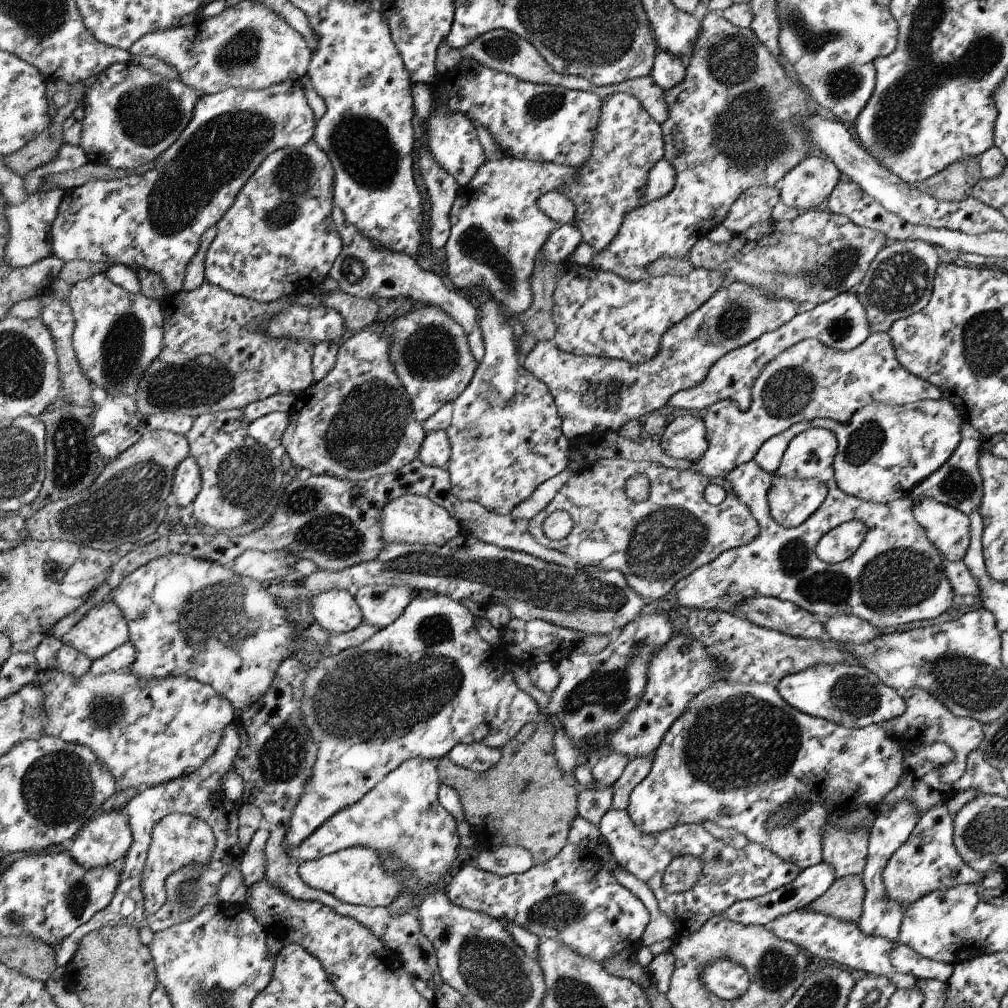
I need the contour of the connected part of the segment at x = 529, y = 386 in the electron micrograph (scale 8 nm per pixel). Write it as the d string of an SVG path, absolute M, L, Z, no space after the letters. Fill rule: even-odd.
M475 294L475 296L472 297L472 301L476 305L480 315L478 322L481 325L482 339L485 343L485 353L478 362L473 380L470 381L470 384L463 389L463 392L459 394L451 404L451 422L449 422L449 426L445 428L447 442L450 443L450 458L445 467L450 477L451 494L453 494L457 500L479 504L479 506L485 508L487 512L497 516L503 516L504 514L509 514L517 504L529 498L533 490L535 490L535 487L539 486L541 482L545 482L548 478L555 476L555 474L561 472L561 470L567 466L567 448L569 448L569 444L567 444L567 440L565 440L566 435L563 434L562 430L559 430L559 424L562 424L562 418L558 414L553 395L550 393L550 390L547 390L546 383L535 378L535 375L531 374L530 371L523 366L519 366L519 353L515 348L515 342L513 342L512 322L505 316L503 306L499 306L497 300L491 298L489 294Z

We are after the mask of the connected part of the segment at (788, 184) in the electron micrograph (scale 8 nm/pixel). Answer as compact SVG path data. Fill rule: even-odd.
M807 154L775 184L781 191L781 202L799 212L815 208L836 188L839 171L825 156Z

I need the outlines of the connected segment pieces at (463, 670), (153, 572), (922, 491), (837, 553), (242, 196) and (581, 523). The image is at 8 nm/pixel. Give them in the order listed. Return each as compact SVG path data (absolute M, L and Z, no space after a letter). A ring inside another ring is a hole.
M435 594L416 595L411 598L411 602L403 609L401 617L397 617L390 625L373 633L366 641L357 646L343 649L334 655L326 653L326 657L323 657L315 667L308 667L306 680L304 681L304 694L300 702L300 711L306 727L310 730L310 735L318 744L318 754L316 755L311 776L302 788L304 793L300 797L295 810L292 811L290 828L286 830L284 843L289 852L293 853L296 846L329 817L333 817L335 813L354 805L355 802L363 798L379 781L383 780L386 774L393 772L402 762L415 757L438 760L459 743L469 744L476 742L499 749L514 740L515 734L519 732L519 728L523 724L538 720L537 703L526 692L520 690L512 673L509 670L505 670L503 664L495 658L497 655L493 650L494 647L484 641L478 633L473 616L471 610L467 610L467 606L463 606L461 602L453 600L449 596Z
M167 554L136 569L113 593L115 604L127 620L130 632L128 641L135 650L135 660L129 671L139 678L187 676L207 683L231 702L234 716L239 716L265 694L276 676L278 666L299 648L295 628L291 628L291 624L285 620L285 610L281 606L273 604L273 600L267 604L243 604L247 596L265 592L257 588L261 588L261 584L237 576L227 565L195 560L186 554Z
M963 422L960 426L958 448L937 470L913 486L907 494L910 500L916 502L919 498L935 499L938 503L957 509L964 515L968 515L972 510L977 509L982 497L982 480L977 466L981 441L981 434L968 422Z
M855 519L836 526L825 537L820 538L816 553L824 563L831 565L846 561L862 544L866 526Z
M312 139L304 146L283 148L267 157L242 187L234 205L214 226L215 238L205 254L206 283L257 303L315 291L341 252L341 239L330 218L333 176L330 160Z
M599 459L594 461L593 463L588 462L586 466L579 468L575 471L569 478L567 482L555 492L555 496L549 503L546 508L543 510L539 510L537 514L533 518L530 518L527 521L527 530L529 530L529 536L537 542L537 544L541 544L545 548L552 548L553 550L557 550L565 554L565 556L569 556L571 560L574 562L576 566L585 566L585 567L597 567L603 570L611 570L615 569L621 572L622 575L625 576L626 582L630 585L630 587L637 593L639 596L645 598L647 597L649 600L654 600L654 602L661 598L661 596L665 596L670 590L674 589L674 586L677 585L677 582L681 581L682 578L689 576L689 574L693 573L695 569L699 569L703 565L707 565L709 562L714 561L715 558L719 557L719 554L722 554L725 550L731 549L737 546L741 546L743 544L749 544L751 540L754 540L755 537L758 536L760 532L759 522L757 522L754 516L751 516L749 508L743 504L743 502L739 502L739 498L735 496L735 492L731 490L731 486L729 486L729 482L727 479L718 479L709 477L706 475L699 474L695 472L693 469L670 469L664 467L662 464L659 464L655 461L630 461L625 459ZM633 474L643 474L647 480L649 480L649 494L647 498L643 500L643 502L631 502L625 494L623 494L623 484L625 484L625 480L629 478L629 476L633 476ZM709 484L717 484L723 488L725 491L725 500L717 505L708 504L703 499L703 490L705 490L705 486L709 486ZM557 510L561 510L561 512L567 512L569 514L569 518L571 518L572 526L571 530L569 530L569 534L565 538L561 538L561 540L553 541L549 540L543 534L541 530L541 524L543 524L543 520L549 516L552 512L557 512Z

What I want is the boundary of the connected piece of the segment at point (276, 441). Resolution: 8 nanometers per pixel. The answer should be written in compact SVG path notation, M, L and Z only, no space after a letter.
M273 411L253 420L247 426L251 438L268 450L279 446L283 430L288 424L288 413Z

